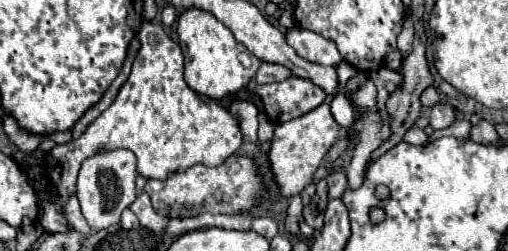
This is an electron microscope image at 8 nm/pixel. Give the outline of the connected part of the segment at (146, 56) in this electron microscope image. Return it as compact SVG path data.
M143 22L137 38L141 40L141 50L133 62L129 80L121 86L115 102L97 120L93 120L87 126L87 130L83 132L81 138L71 140L69 144L63 144L63 146L55 146L47 154L45 172L47 172L47 178L53 186L53 190L55 190L53 204L57 204L61 208L65 208L69 198L77 192L75 184L77 184L77 174L79 174L83 160L87 160L99 152L111 152L111 150L119 150L119 148L131 150L137 158L137 174L141 174L145 178L165 180L169 174L173 174L177 170L187 170L195 164L221 166L231 154L237 152L237 148L243 142L241 130L239 130L233 114L227 108L223 108L219 102L193 92L185 84L181 46L177 42L173 42L159 24Z

